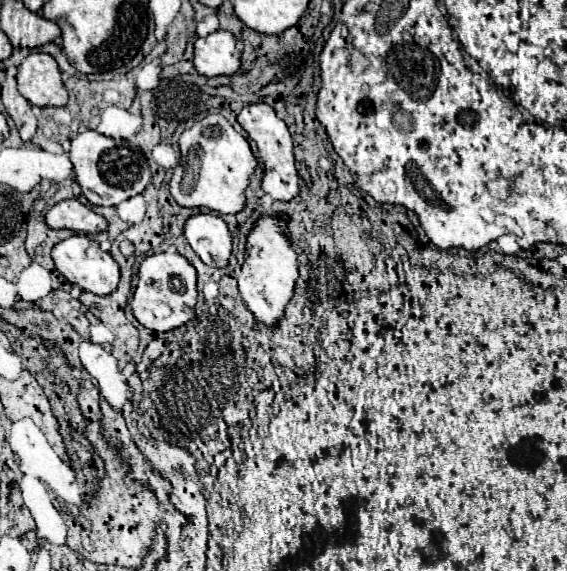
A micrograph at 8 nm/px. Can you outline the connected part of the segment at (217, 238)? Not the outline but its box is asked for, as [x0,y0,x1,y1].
[184,214,232,268]

